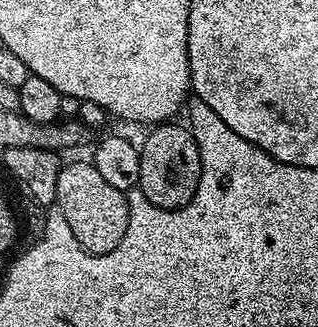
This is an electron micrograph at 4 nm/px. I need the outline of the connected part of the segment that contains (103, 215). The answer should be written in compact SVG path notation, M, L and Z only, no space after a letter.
M72 159L63 165L65 169L71 170L71 218L66 218L67 210L59 211L65 217L65 222L73 233L74 239L87 254L107 255L117 248L128 230L131 207L128 204L126 193L114 188L113 184L107 183L106 179L102 178L101 172L97 171L95 164L88 159L87 161Z

